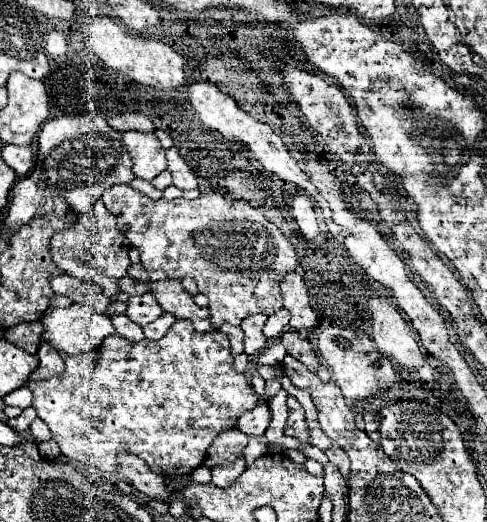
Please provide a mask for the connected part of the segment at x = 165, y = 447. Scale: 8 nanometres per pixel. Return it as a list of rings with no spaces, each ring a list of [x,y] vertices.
[[[178,319],[160,341],[142,339],[130,343],[120,335],[110,335],[98,349],[66,357],[62,377],[28,381],[26,387],[34,393],[32,405],[36,415],[50,427],[62,455],[70,461],[114,473],[118,471],[118,453],[128,451],[144,459],[156,475],[176,479],[186,477],[200,467],[216,435],[236,427],[238,417],[244,411],[254,409],[260,401],[248,377],[236,373],[232,363],[234,355],[230,353],[230,343],[224,333],[198,333],[190,321]]]

